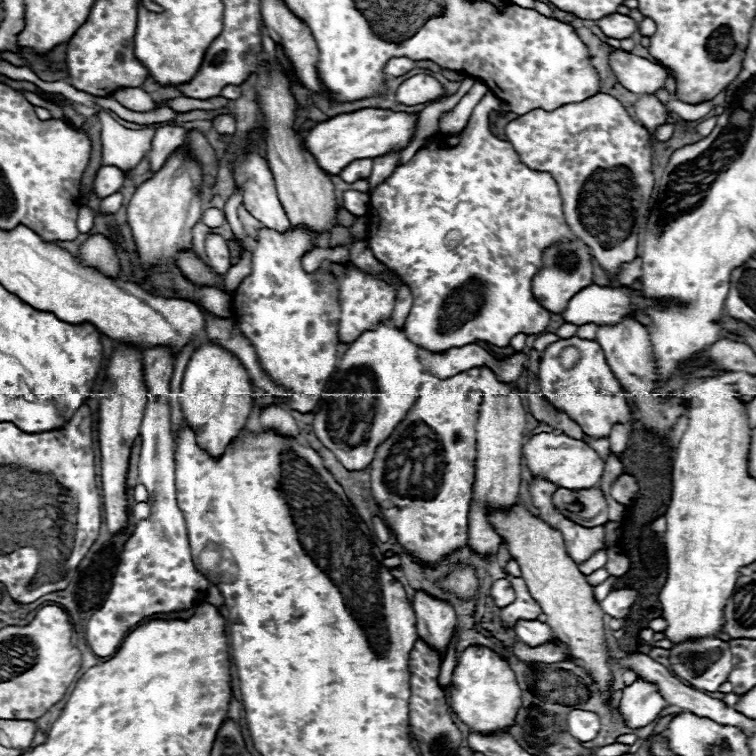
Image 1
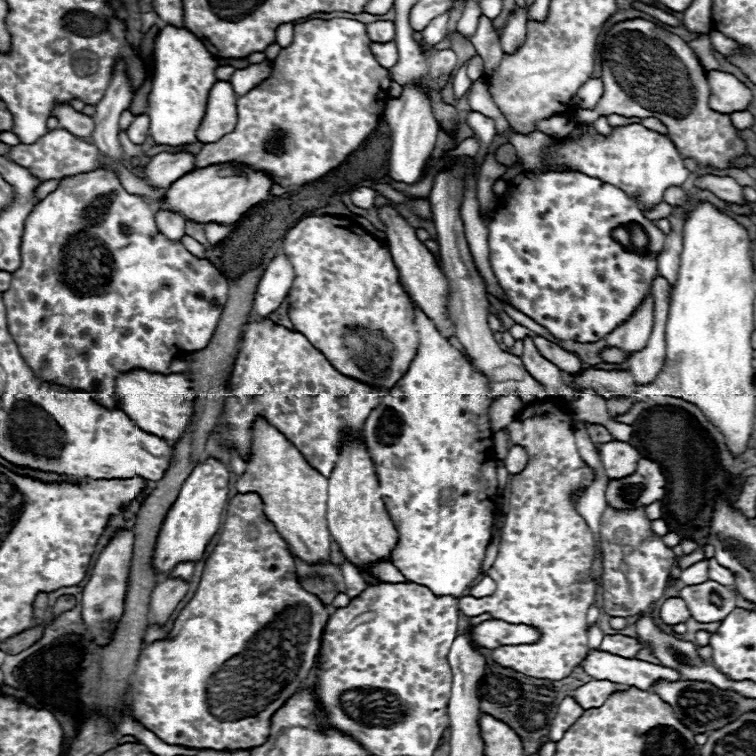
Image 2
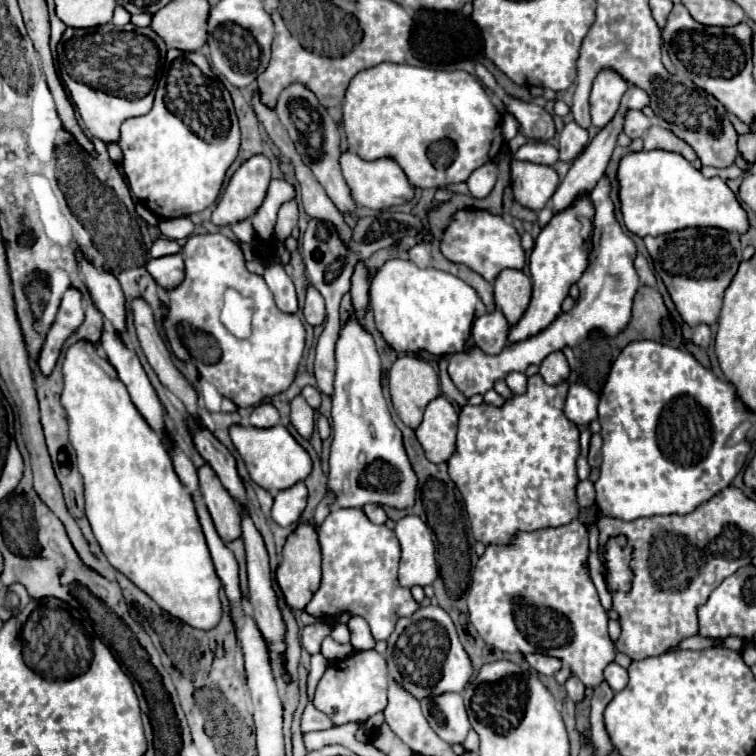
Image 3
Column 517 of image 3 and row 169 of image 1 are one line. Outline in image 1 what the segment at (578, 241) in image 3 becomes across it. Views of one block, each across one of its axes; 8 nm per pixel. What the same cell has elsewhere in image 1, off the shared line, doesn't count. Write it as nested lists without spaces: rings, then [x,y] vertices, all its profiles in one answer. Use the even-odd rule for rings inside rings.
[[[362,108],[350,114],[338,114],[330,118],[328,122],[318,124],[308,132],[304,138],[304,144],[308,150],[314,154],[318,166],[326,170],[328,174],[338,174],[342,168],[346,168],[352,160],[360,158],[376,158],[384,156],[392,150],[404,150],[418,124],[420,114],[410,114],[410,112],[392,112],[384,108]]]

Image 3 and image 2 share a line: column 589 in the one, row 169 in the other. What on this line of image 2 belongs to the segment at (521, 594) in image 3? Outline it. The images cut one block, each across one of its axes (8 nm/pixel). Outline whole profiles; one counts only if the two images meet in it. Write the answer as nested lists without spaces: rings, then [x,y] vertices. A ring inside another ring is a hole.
[[[582,122],[582,138],[554,138],[548,152],[542,152],[548,164],[568,166],[570,170],[584,172],[586,176],[596,176],[604,182],[610,182],[624,190],[632,200],[638,202],[642,210],[650,210],[662,202],[664,190],[674,184],[684,184],[688,170],[682,164],[682,158],[668,136],[652,132],[642,124],[614,126],[610,136],[602,136],[594,130],[592,124]]]

